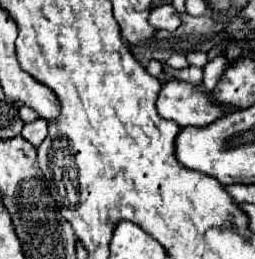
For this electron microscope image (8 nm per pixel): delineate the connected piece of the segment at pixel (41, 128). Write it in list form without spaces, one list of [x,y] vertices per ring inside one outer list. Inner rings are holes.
[[[38,119],[38,121],[26,123],[22,129],[22,137],[26,137],[26,141],[30,141],[34,147],[38,147],[46,137],[46,121]]]

